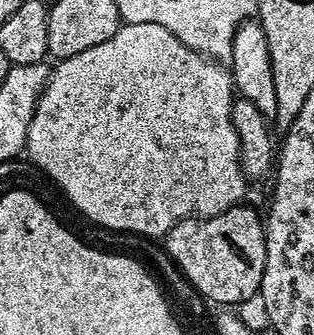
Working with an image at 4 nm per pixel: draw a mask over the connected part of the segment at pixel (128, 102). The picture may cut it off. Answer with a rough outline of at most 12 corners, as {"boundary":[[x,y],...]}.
{"boundary":[[159,24],[51,67],[26,154],[160,240],[245,201],[234,87]]}

